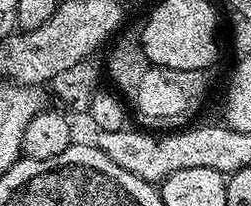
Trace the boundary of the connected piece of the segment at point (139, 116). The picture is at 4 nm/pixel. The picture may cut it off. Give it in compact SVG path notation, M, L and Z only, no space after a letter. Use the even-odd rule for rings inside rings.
M136 21L130 28L119 30L109 44L104 71L110 74L113 90L124 100L129 114L139 128L154 133L165 133L193 124L198 110L206 103L206 94L214 83L214 71L207 69L168 69L148 61L142 48L142 23Z

